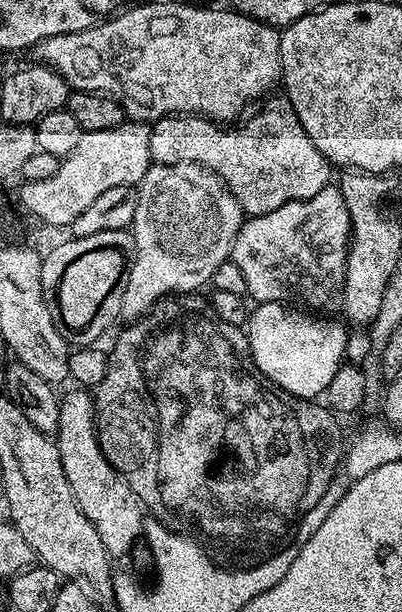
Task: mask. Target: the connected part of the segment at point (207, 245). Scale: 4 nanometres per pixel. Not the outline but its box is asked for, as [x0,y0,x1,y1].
[118,163,244,323]

